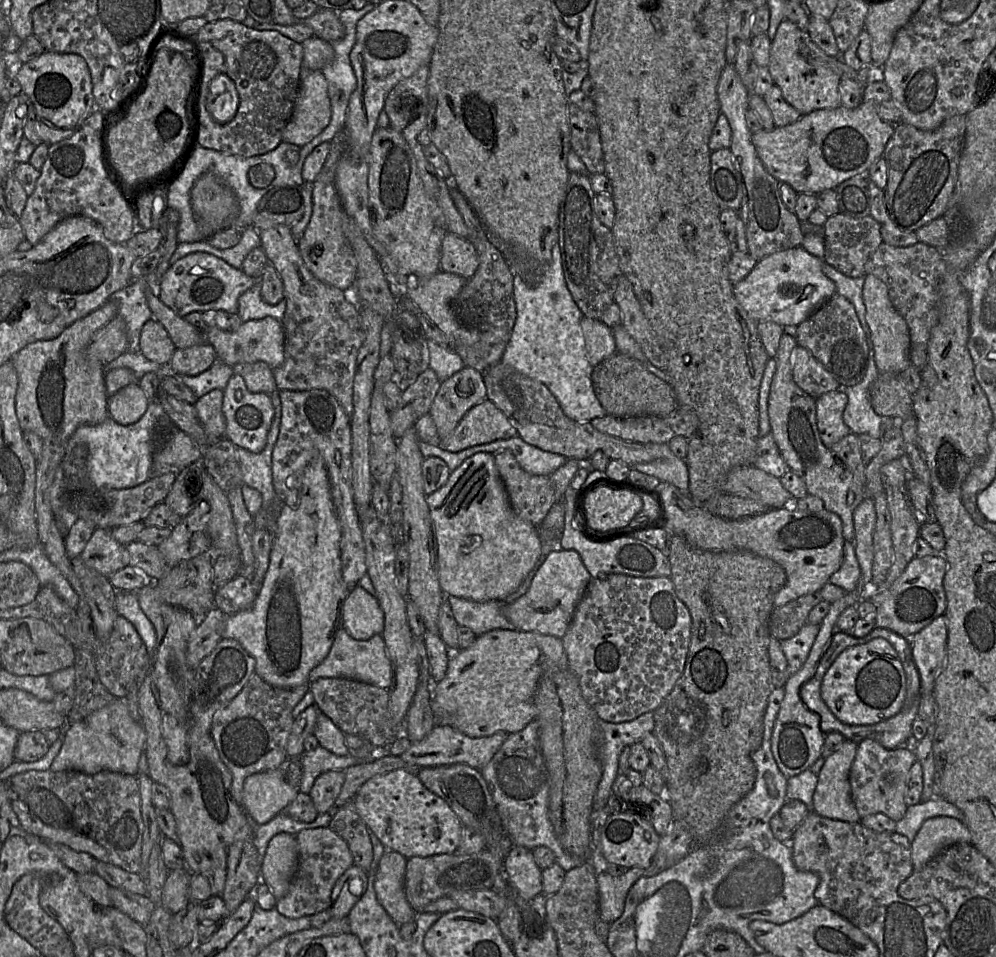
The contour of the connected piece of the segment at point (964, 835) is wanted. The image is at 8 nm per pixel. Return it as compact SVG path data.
M949 816L929 818L911 842L913 871L921 869L944 848L971 842L971 833L963 821Z

